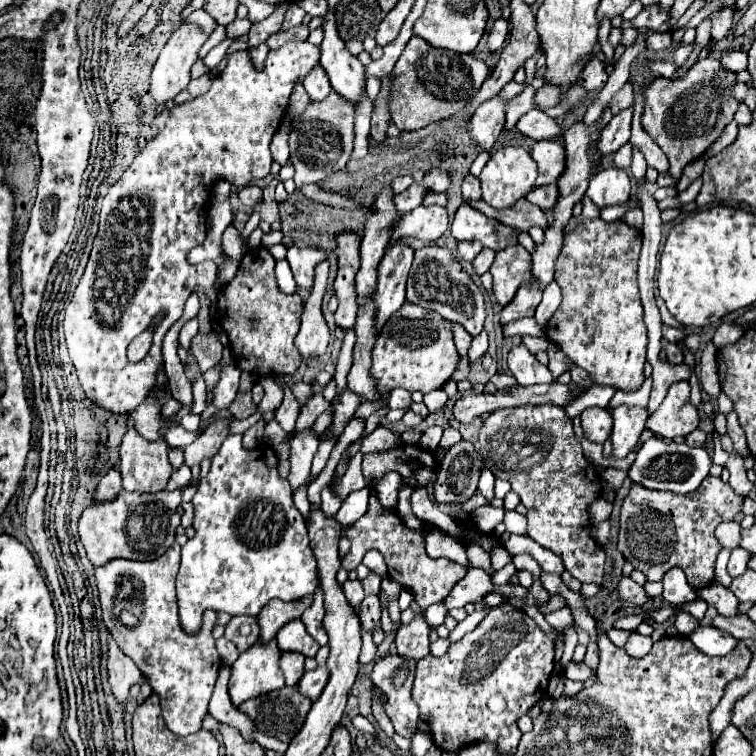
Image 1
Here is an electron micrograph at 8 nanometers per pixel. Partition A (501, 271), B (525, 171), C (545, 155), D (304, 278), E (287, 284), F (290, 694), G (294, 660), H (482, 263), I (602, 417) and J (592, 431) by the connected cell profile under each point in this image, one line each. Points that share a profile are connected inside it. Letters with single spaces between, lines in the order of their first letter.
A
B
C
D
E
F
G
H
I J

